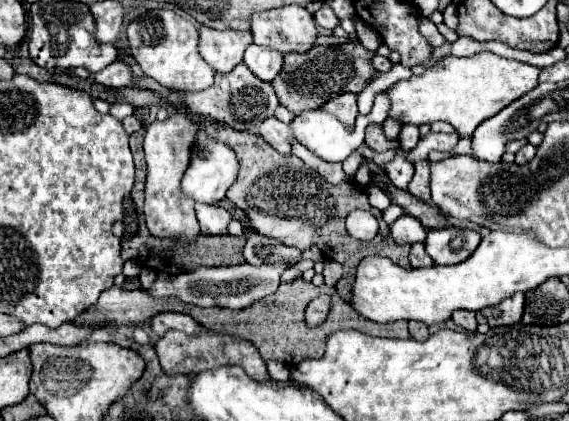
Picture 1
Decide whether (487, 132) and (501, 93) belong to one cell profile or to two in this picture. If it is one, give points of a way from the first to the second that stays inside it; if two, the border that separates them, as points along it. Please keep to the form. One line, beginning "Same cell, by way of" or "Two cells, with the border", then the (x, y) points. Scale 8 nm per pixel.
Two cells, with the border (470, 137), (487, 118), (498, 114), (503, 108), (509, 106), (511, 102), (518, 100), (527, 92), (537, 88), (540, 83)

